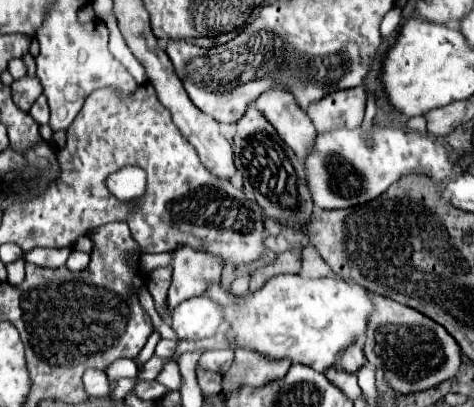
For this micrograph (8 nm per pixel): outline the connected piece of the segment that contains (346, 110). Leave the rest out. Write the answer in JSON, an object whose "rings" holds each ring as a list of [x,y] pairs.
{"rings":[[[363,87],[341,89],[325,95],[319,101],[313,101],[307,107],[307,115],[311,117],[317,133],[329,131],[333,127],[359,127],[365,115],[367,95]]]}

